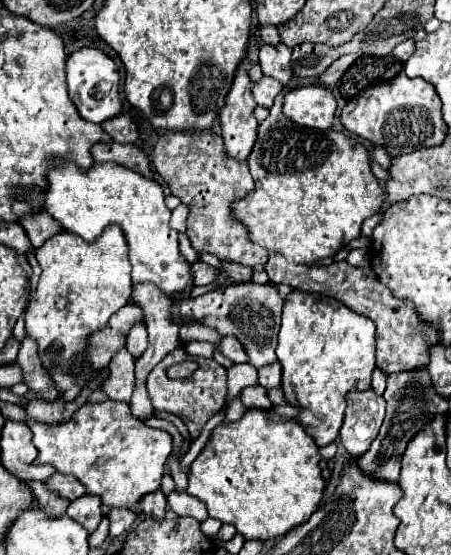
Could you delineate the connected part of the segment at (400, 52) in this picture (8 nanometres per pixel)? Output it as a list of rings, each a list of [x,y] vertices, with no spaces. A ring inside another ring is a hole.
[[[405,40],[405,42],[401,42],[401,44],[397,44],[393,48],[392,55],[395,58],[399,58],[401,62],[405,62],[413,54],[413,48],[415,48],[415,42],[413,40]]]

